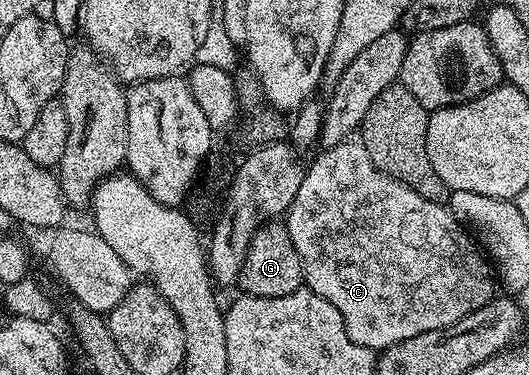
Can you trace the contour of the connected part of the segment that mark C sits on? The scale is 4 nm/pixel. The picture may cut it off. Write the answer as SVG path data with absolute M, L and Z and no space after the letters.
M343 142L334 145L332 148L321 151L321 156L313 162L308 164L304 173L304 181L298 186L298 194L294 198L294 202L288 208L286 213L286 223L288 225L288 233L290 234L290 242L294 242L294 250L298 250L298 258L304 267L304 284L314 294L318 294L322 298L326 298L326 302L330 302L330 306L334 306L334 310L338 310L338 314L342 314L342 322L346 326L346 334L350 334L351 340L358 342L358 346L366 346L373 350L383 350L394 346L398 342L406 342L406 338L414 338L418 334L426 334L430 330L442 330L446 326L454 326L454 322L458 322L462 318L466 318L466 314L474 314L474 310L478 310L482 306L486 306L486 302L490 302L498 292L498 280L494 275L493 265L490 263L487 255L482 251L481 245L453 218L452 213L448 211L447 207L442 204L435 204L422 198L421 194L416 194L410 186L406 186L402 182L398 182L394 178L390 178L382 170L378 170L374 166L374 162L370 162L370 154L366 154L364 145L359 142Z

